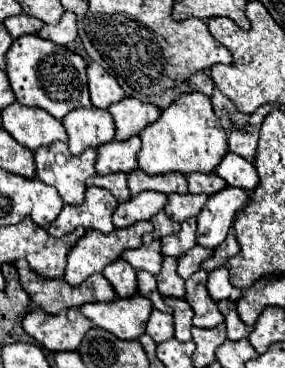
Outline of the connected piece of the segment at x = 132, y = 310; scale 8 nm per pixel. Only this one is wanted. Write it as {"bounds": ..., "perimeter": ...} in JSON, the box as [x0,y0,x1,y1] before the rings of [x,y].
{"bounds":[81,294,151,340],"perimeter":[[[135,294],[133,298],[117,298],[105,304],[91,302],[81,306],[83,316],[87,316],[93,326],[107,330],[121,340],[137,340],[145,332],[151,310],[151,302],[139,294]]]}

